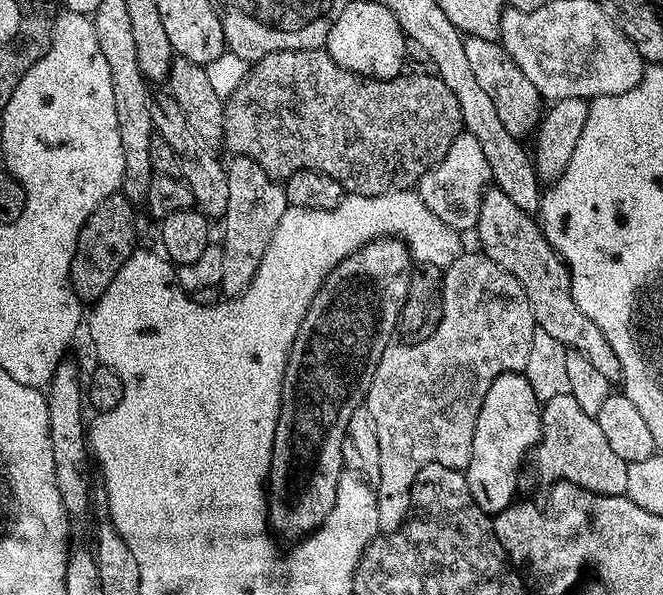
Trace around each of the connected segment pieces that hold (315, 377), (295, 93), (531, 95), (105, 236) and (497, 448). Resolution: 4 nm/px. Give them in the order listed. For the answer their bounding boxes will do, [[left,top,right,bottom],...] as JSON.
[[266,238,414,542],[223,48,464,196],[464,36,542,138],[70,194,137,302],[464,372,542,514]]

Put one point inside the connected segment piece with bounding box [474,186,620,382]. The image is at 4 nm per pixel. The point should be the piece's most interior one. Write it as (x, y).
(510, 237)

